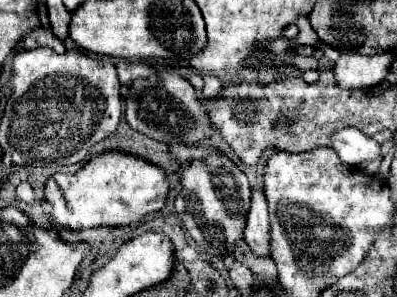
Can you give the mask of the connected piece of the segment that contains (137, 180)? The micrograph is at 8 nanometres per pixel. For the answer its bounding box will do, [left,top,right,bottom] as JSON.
[45,152,169,230]

